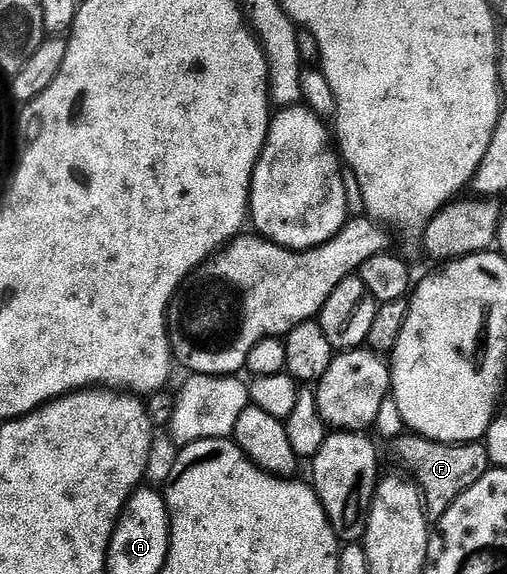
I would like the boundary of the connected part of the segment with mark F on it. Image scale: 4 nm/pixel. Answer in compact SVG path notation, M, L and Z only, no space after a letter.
M405 434L397 444L397 452L402 462L409 467L409 474L417 487L421 489L425 515L433 522L440 520L441 515L453 505L455 498L475 486L475 482L479 482L479 478L483 478L491 468L489 449L481 442L440 444L438 440L429 440L426 436Z

